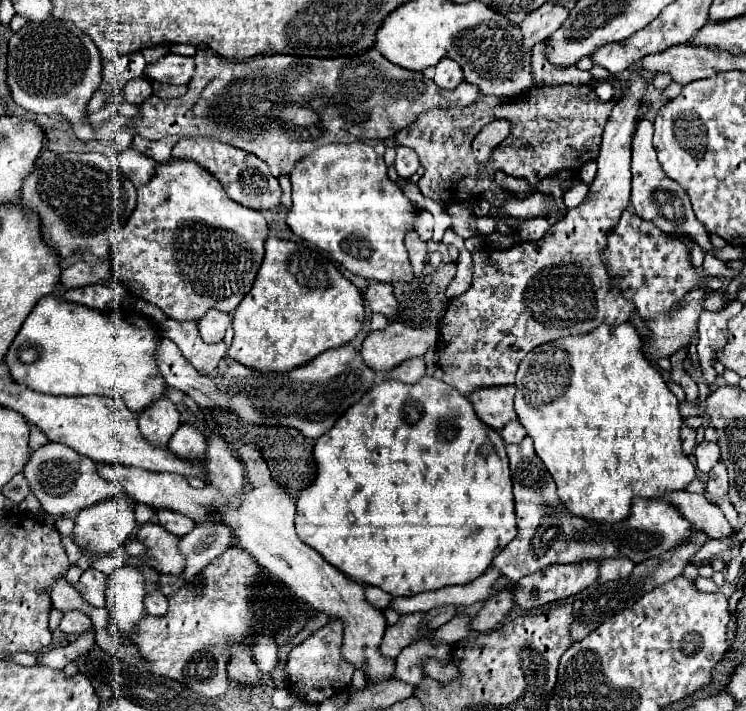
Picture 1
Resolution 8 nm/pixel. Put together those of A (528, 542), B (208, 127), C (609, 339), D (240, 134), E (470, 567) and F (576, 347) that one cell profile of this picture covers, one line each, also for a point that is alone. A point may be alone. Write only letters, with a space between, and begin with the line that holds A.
A
B D
C F
E

